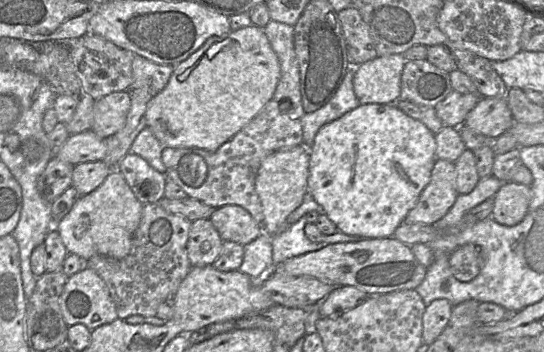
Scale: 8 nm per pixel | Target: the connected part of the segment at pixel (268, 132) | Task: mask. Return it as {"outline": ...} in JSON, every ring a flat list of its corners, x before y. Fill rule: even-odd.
{"outline":[[271,99,247,125,214,152,196,147,164,147,162,161,166,167,167,180,174,181,188,197,215,209,224,205,239,205,262,226,264,214,255,190,255,178,260,164,273,152,303,144,300,119,292,119,281,112,279,104]]}

